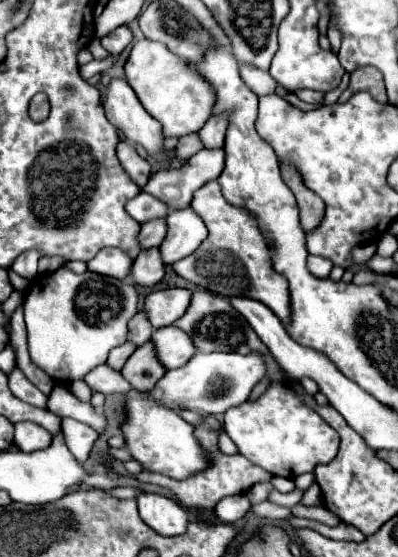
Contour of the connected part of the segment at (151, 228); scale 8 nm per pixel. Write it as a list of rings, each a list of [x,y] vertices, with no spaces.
[[[156,219],[156,221],[144,223],[140,227],[140,233],[138,233],[140,249],[158,247],[164,241],[164,235],[166,235],[166,221],[164,219]]]

